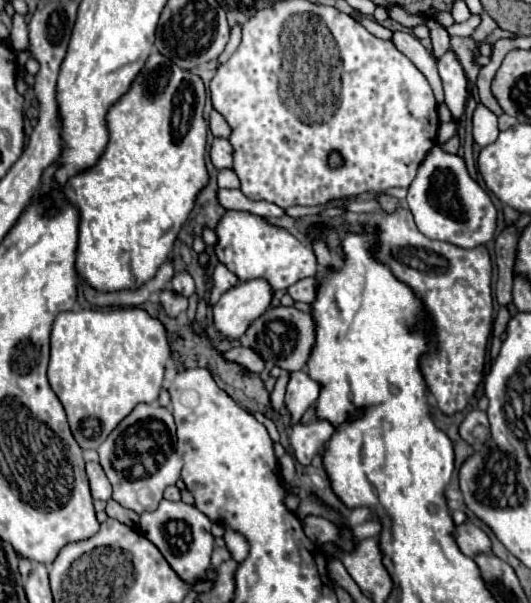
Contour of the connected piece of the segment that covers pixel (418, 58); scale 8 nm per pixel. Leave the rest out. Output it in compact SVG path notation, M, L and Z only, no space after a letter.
M394 31L394 45L424 73L424 77L428 79L432 91L434 91L434 97L438 103L444 101L444 89L442 89L442 79L438 75L438 69L436 69L436 59L422 47L422 43L404 33L404 31Z

